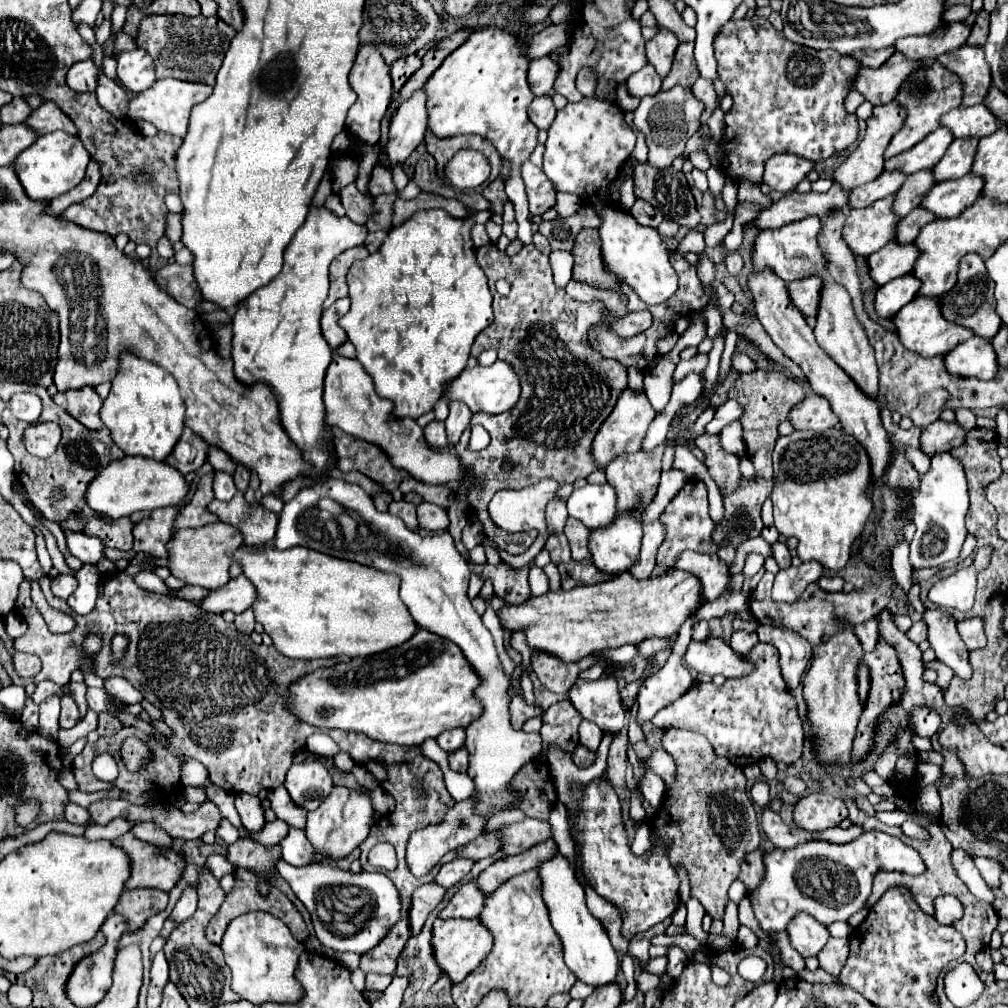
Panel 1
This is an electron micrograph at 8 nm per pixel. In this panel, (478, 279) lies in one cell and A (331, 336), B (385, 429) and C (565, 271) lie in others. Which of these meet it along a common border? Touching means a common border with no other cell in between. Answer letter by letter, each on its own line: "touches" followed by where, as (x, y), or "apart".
A: touches (344, 315)
B: touches (383, 396)
C: apart

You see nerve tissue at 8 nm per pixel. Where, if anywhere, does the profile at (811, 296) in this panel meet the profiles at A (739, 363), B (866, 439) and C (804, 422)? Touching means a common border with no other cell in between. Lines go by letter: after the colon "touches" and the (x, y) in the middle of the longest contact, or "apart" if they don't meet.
A: apart
B: touches (792, 301)
C: apart

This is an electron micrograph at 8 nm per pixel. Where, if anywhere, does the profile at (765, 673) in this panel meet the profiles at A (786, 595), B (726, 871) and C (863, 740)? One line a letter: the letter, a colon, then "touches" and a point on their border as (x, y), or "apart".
A: apart
B: touches (705, 738)
C: apart

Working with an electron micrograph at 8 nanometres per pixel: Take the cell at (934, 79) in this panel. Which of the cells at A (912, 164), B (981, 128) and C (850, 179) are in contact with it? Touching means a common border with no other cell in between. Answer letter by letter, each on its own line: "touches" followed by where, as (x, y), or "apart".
A: touches (914, 144)
B: touches (946, 112)
C: touches (898, 130)

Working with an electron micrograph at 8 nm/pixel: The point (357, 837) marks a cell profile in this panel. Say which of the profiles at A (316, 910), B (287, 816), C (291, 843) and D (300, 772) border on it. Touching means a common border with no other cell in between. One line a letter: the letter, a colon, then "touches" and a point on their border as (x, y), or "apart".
A: touches (328, 863)
B: touches (305, 819)
C: touches (310, 843)
D: touches (323, 801)

